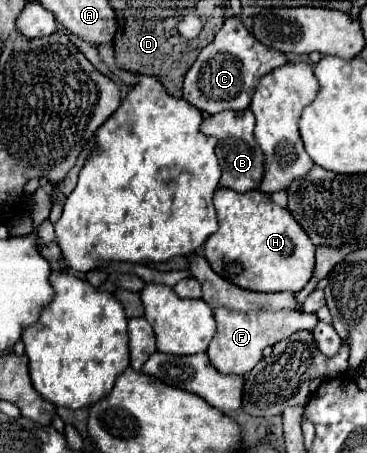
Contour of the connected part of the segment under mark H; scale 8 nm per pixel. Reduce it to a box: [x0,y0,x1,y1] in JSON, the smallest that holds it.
[203,188,315,292]

